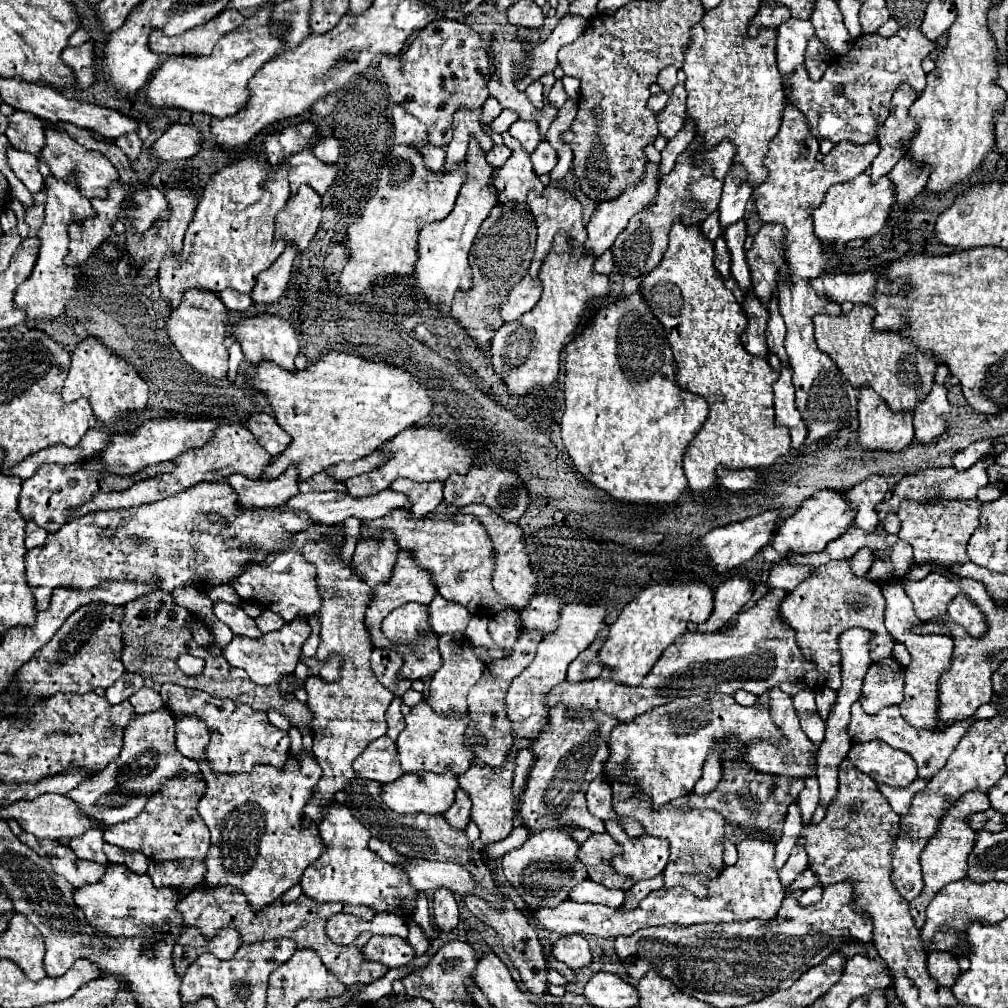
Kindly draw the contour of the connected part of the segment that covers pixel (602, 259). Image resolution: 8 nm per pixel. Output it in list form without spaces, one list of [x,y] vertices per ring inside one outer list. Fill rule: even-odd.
[[[607,250],[605,254],[601,254],[599,258],[597,258],[597,262],[595,262],[595,272],[597,274],[611,274],[611,270],[613,270],[613,254],[611,254],[611,250]]]

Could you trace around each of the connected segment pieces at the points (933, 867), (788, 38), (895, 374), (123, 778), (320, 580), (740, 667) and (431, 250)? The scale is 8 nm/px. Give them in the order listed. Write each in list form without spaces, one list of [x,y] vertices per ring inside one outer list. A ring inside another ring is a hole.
[[[969,792],[965,794],[959,802],[951,806],[951,810],[943,816],[941,826],[937,834],[927,842],[925,850],[921,852],[921,862],[923,862],[923,878],[925,878],[925,888],[923,892],[911,900],[911,916],[915,920],[915,926],[921,930],[925,924],[925,908],[929,902],[935,898],[935,894],[949,882],[961,880],[967,876],[967,856],[973,850],[973,840],[975,840],[975,830],[969,828],[969,816],[987,810],[989,808],[989,798],[985,792]]]
[[[791,18],[783,22],[777,36],[776,57],[783,74],[783,84],[789,88],[785,104],[795,106],[809,122],[809,134],[817,140],[828,139],[837,144],[849,140],[853,144],[867,144],[877,138],[879,128],[889,116],[891,96],[897,86],[907,80],[913,88],[925,88],[925,72],[921,62],[937,48],[923,36],[919,28],[901,28],[895,36],[883,38],[879,34],[865,34],[853,42],[853,48],[841,56],[819,82],[813,82],[805,70],[805,51],[814,35],[809,20]]]
[[[857,304],[849,314],[841,316],[817,314],[815,338],[819,350],[839,366],[855,388],[869,384],[881,394],[893,412],[915,408],[931,390],[937,362],[933,356],[925,356],[925,352],[917,350],[917,346],[905,340],[905,336],[897,336],[897,332],[873,332],[873,316],[875,312],[869,304]]]
[[[167,708],[151,714],[139,714],[125,730],[123,750],[115,762],[105,770],[95,774],[91,780],[85,780],[67,796],[81,804],[81,810],[101,824],[111,826],[137,818],[143,810],[149,794],[157,792],[169,778],[177,774],[197,774],[199,764],[181,756],[175,748],[175,720]]]
[[[333,540],[309,542],[309,544],[305,544],[301,554],[305,556],[305,560],[315,564],[315,568],[317,568],[317,588],[321,588],[321,596],[323,596],[323,604],[321,604],[321,610],[319,610],[319,626],[321,626],[319,628],[319,638],[321,640],[319,640],[317,658],[327,660],[333,652],[343,658],[341,680],[337,684],[325,684],[323,680],[317,680],[315,676],[309,676],[307,682],[305,682],[305,690],[307,690],[307,696],[309,696],[309,708],[313,712],[313,754],[317,756],[317,760],[323,768],[323,776],[317,782],[317,788],[313,790],[313,800],[309,800],[309,804],[305,806],[305,820],[313,820],[313,824],[321,824],[323,808],[333,804],[335,794],[341,792],[355,778],[355,772],[351,768],[353,760],[361,754],[361,750],[369,742],[377,740],[379,736],[385,736],[385,732],[387,732],[385,710],[387,710],[389,702],[393,700],[393,694],[377,680],[377,676],[373,674],[373,670],[369,666],[369,654],[371,654],[373,646],[371,646],[371,636],[365,628],[365,610],[367,610],[367,606],[373,598],[375,588],[371,588],[357,574],[353,574],[351,562],[341,560],[341,552],[335,550]]]
[[[769,590],[751,610],[737,614],[737,624],[731,630],[711,634],[681,634],[663,652],[663,656],[639,686],[629,688],[619,680],[613,680],[609,672],[603,672],[595,680],[557,684],[545,696],[547,706],[553,708],[557,702],[563,702],[571,712],[603,710],[605,714],[611,714],[621,722],[629,722],[633,720],[633,716],[667,704],[677,696],[695,696],[707,692],[735,694],[737,690],[747,690],[759,696],[761,692],[775,686],[789,696],[795,696],[801,690],[813,690],[817,684],[817,668],[813,668],[813,664],[809,664],[809,660],[801,656],[793,630],[785,628],[785,624],[777,620],[777,604],[781,604],[787,594],[789,592],[785,590]]]
[[[469,140],[467,150],[467,178],[455,202],[451,214],[435,224],[423,226],[419,234],[419,260],[417,260],[417,282],[419,288],[427,294],[433,308],[439,308],[443,314],[451,310],[451,300],[457,290],[467,290],[471,286],[471,266],[467,262],[473,240],[489,216],[491,208],[497,202],[497,196],[491,194],[489,184],[493,176],[493,166],[487,164],[485,152],[479,148],[477,140]]]

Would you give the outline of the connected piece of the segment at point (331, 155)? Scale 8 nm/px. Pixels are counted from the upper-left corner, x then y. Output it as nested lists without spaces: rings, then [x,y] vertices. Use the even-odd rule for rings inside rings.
[[[323,138],[315,148],[313,148],[313,154],[325,162],[325,164],[335,164],[337,158],[339,158],[339,140],[337,138]]]

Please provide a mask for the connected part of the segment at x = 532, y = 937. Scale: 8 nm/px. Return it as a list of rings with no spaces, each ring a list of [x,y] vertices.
[[[469,896],[465,898],[465,904],[467,908],[471,910],[471,914],[475,914],[481,922],[485,922],[487,926],[491,926],[499,936],[501,936],[501,944],[503,944],[503,950],[507,952],[507,956],[511,958],[513,966],[519,970],[521,974],[521,980],[525,982],[525,988],[529,992],[533,992],[535,996],[543,996],[547,990],[549,990],[549,980],[547,980],[547,964],[545,964],[545,956],[543,956],[543,946],[537,938],[537,928],[533,928],[527,920],[527,916],[515,908],[515,904],[507,898],[505,900],[505,908],[501,910],[495,910],[495,908],[489,908],[487,902],[479,900],[477,896]]]

